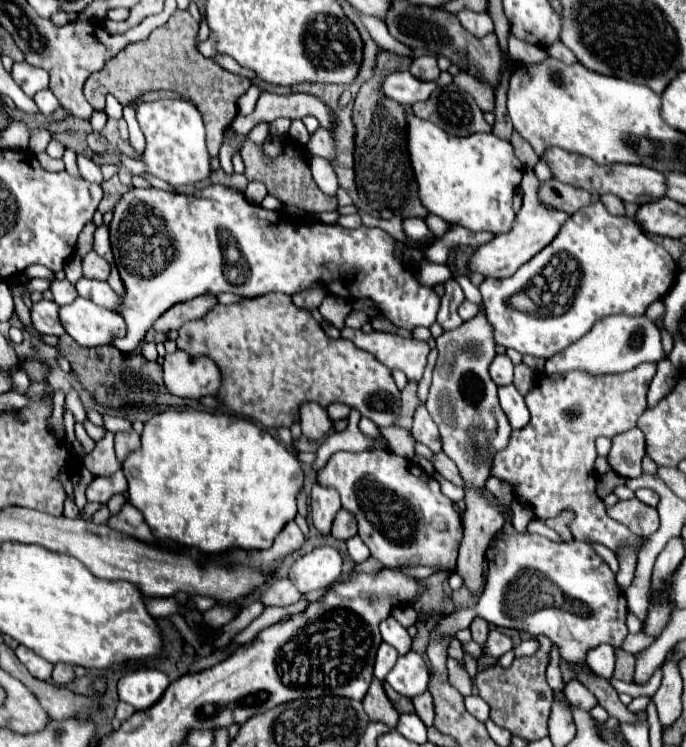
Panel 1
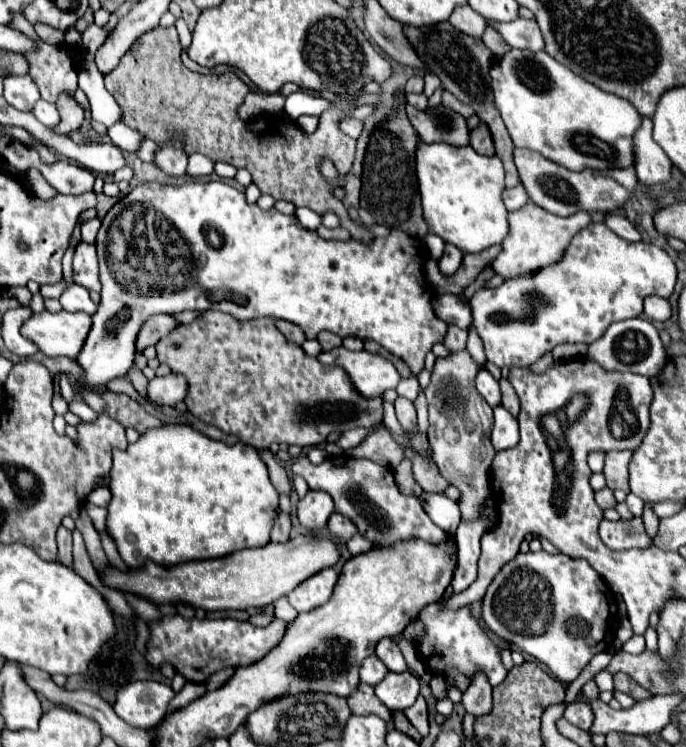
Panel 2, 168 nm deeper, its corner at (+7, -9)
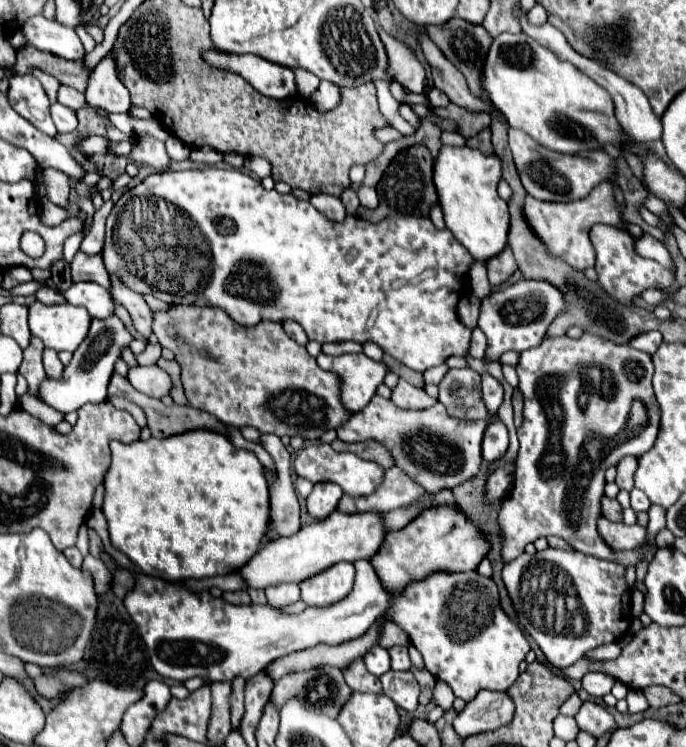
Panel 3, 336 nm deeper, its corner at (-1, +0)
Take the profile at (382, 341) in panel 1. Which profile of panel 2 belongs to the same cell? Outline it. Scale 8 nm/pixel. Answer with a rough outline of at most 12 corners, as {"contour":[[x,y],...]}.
{"contour":[[345,347],[319,353],[343,367],[363,397],[395,389],[401,375],[389,359]]}

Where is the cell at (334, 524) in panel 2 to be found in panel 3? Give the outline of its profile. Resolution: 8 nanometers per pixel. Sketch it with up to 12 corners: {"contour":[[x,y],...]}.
{"contour":[[387,470],[381,488],[367,498],[343,496],[337,510],[383,512],[425,496],[425,488]]}

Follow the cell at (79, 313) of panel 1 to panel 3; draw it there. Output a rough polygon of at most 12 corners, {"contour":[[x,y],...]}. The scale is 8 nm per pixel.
{"contour":[[73,304],[29,306],[31,334],[45,348],[75,352],[91,316]]}

